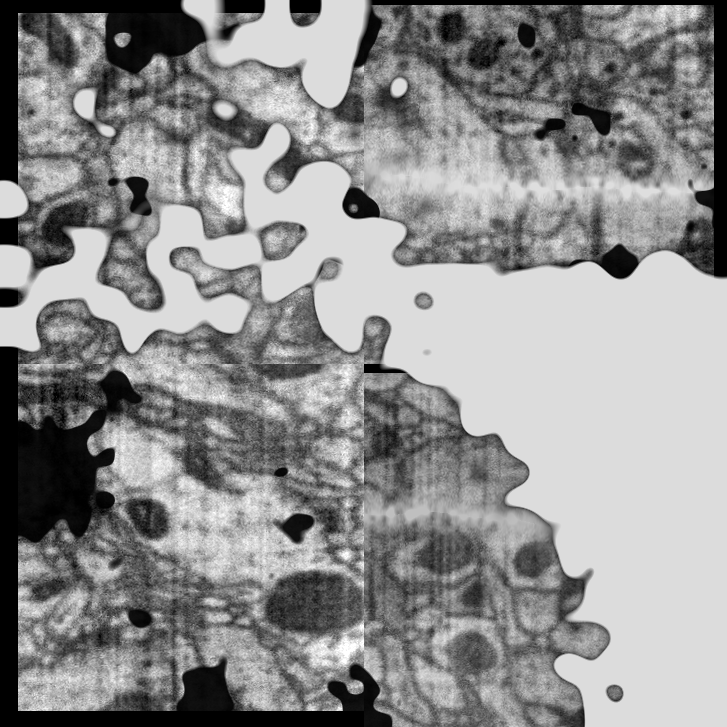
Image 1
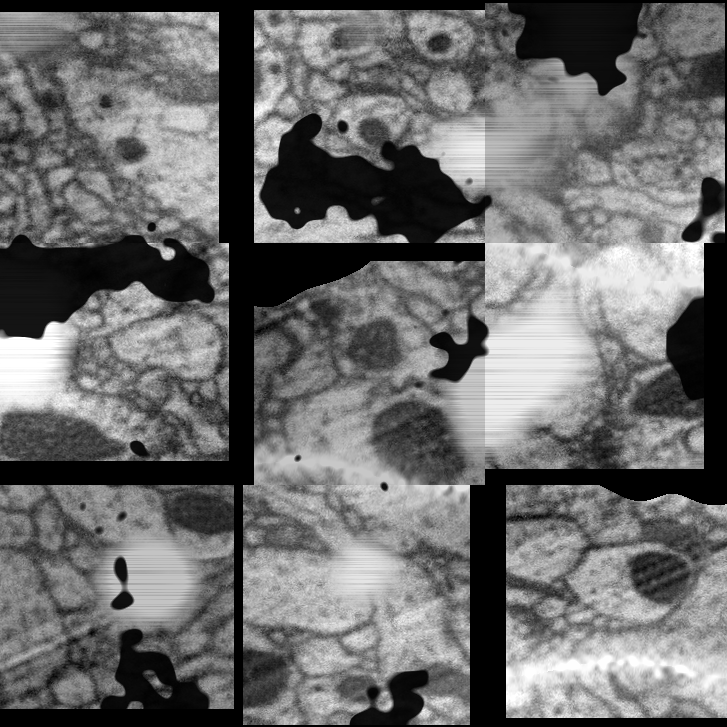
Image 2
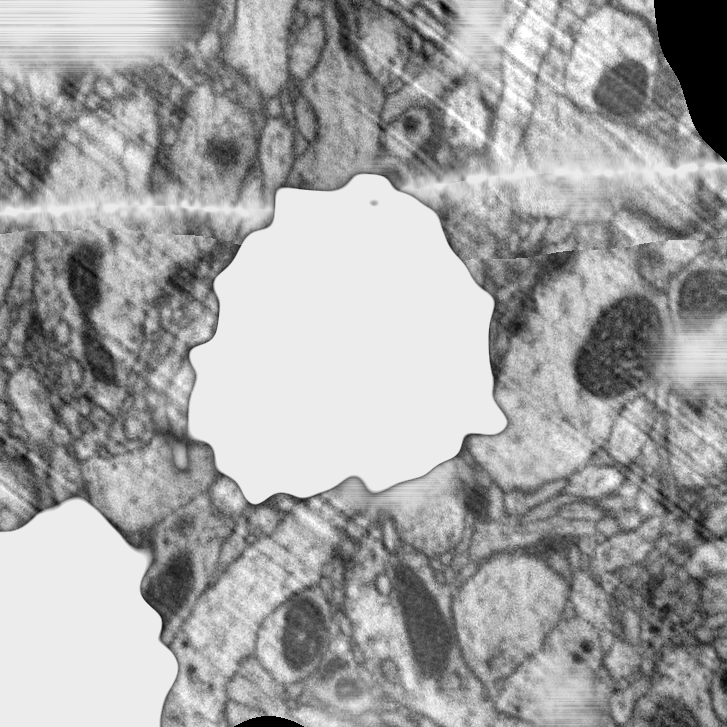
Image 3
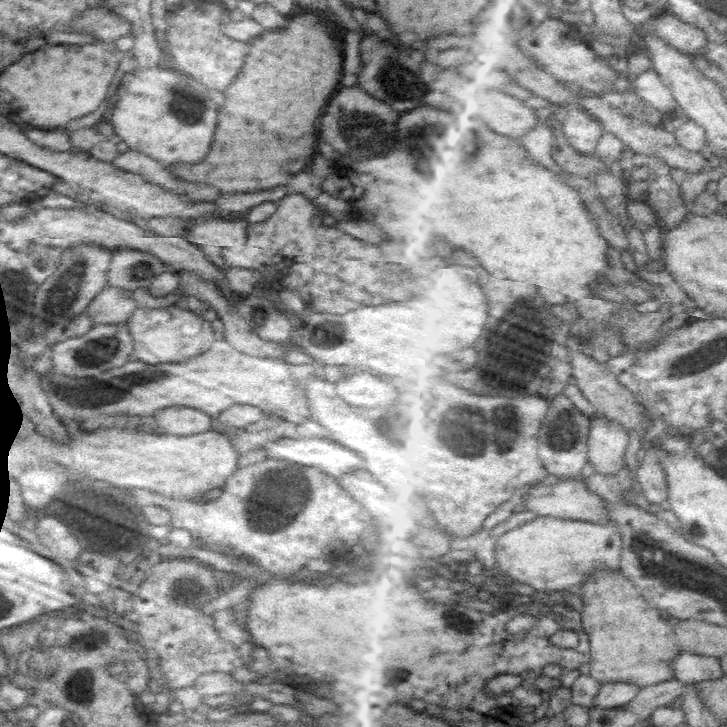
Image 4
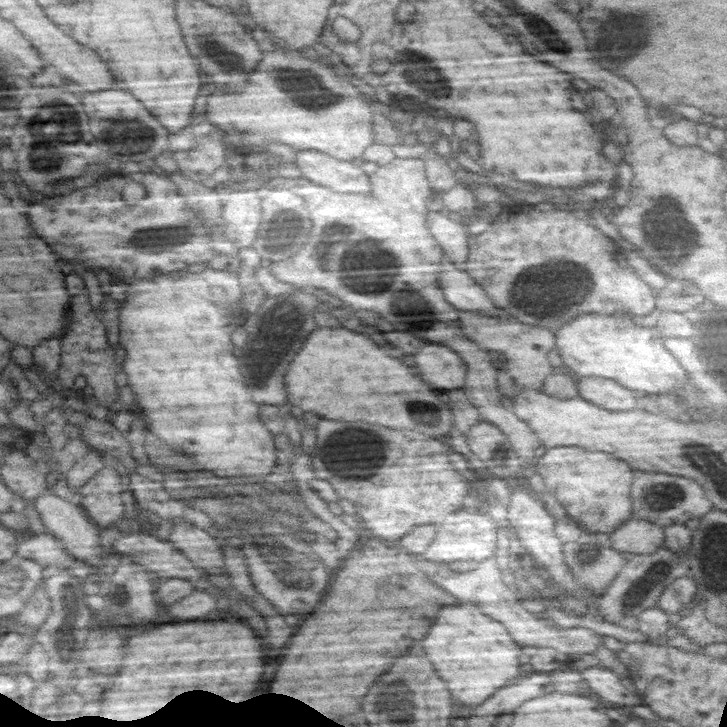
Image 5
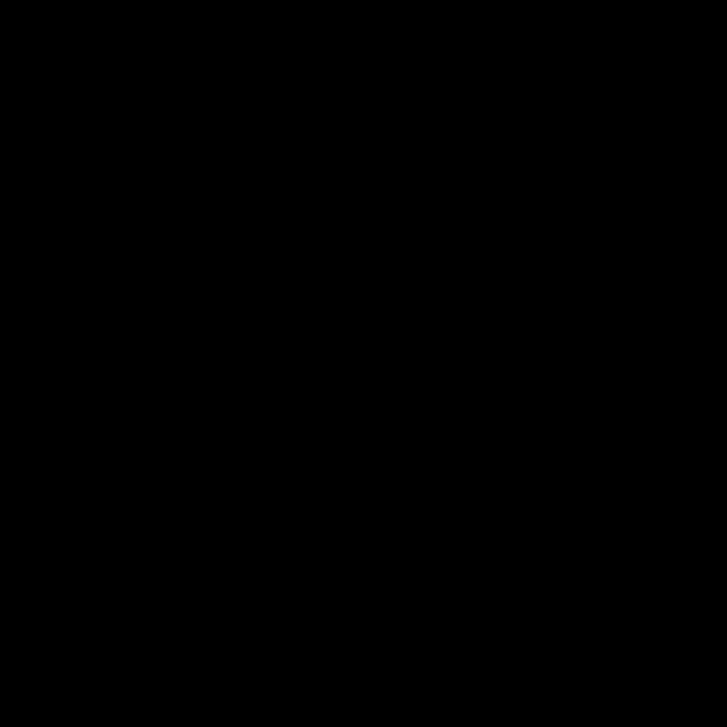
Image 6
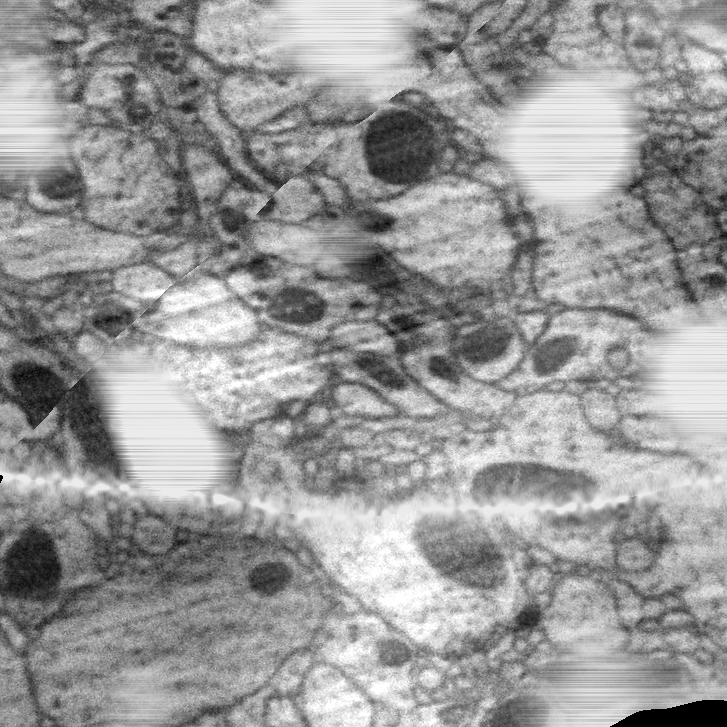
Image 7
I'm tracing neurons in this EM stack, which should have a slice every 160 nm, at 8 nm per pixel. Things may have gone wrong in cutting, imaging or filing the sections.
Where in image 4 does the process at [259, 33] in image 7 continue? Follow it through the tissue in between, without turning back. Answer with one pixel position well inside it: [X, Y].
[165, 115]

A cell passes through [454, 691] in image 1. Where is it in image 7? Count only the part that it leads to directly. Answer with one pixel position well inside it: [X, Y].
[141, 282]

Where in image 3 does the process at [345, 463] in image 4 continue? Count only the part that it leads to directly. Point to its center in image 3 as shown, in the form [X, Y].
[275, 155]

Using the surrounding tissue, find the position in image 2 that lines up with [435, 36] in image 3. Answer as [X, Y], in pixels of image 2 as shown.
[365, 54]

